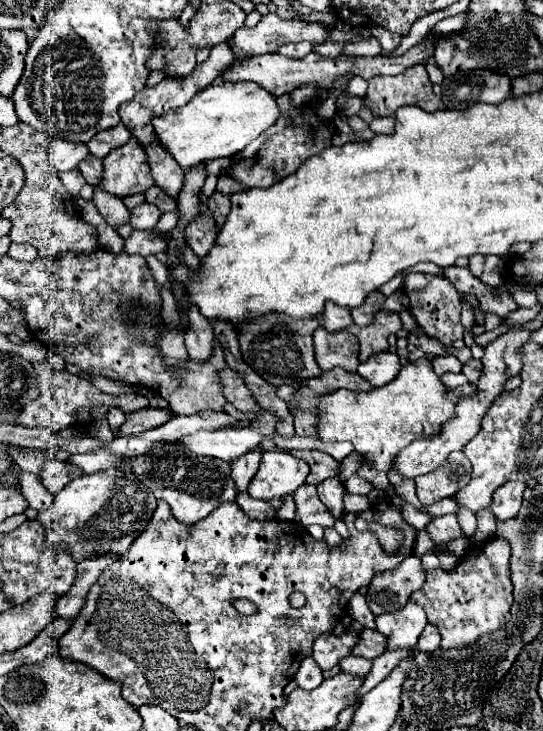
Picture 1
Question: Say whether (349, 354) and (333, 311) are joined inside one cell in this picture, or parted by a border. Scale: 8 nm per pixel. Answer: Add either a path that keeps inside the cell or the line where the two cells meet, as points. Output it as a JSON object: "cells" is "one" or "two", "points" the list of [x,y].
{"cells":"two","points":[[320,325],[323,325],[327,329],[327,332],[330,333],[339,333],[347,329]]}

